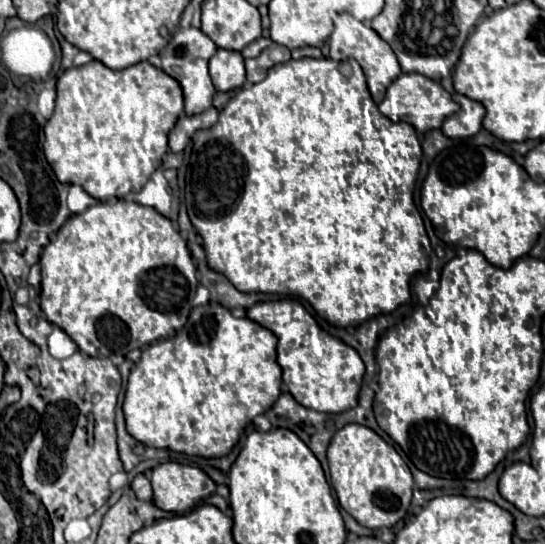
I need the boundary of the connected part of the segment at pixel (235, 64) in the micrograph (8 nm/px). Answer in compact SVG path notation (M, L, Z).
M218 49L210 59L210 79L214 81L214 89L220 93L228 93L246 83L244 59L238 51Z

